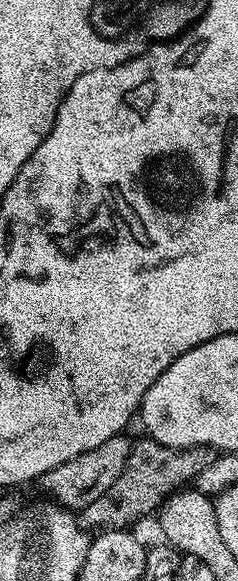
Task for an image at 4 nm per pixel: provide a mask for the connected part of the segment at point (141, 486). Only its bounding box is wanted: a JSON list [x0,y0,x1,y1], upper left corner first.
[79,438,215,530]

